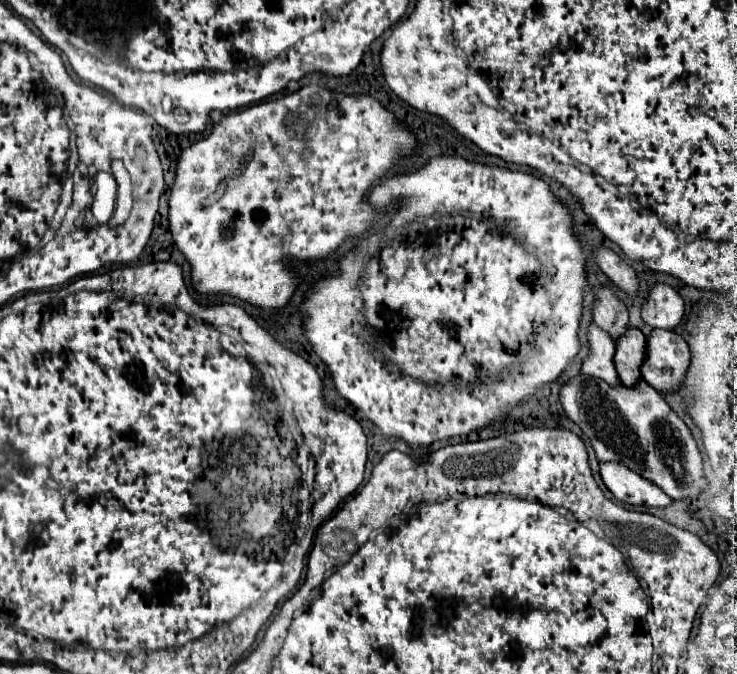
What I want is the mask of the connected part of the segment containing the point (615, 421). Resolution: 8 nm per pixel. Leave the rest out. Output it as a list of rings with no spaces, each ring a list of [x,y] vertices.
[[[584,374],[560,386],[560,404],[566,416],[582,428],[600,462],[620,462],[664,488],[670,498],[694,498],[704,482],[702,456],[688,426],[668,408],[656,388],[642,378],[634,386],[612,386]]]

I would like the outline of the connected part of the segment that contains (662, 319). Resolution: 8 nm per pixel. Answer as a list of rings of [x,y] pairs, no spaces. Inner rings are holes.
[[[668,284],[650,286],[648,298],[642,304],[642,320],[652,328],[672,330],[684,314],[682,296]]]

